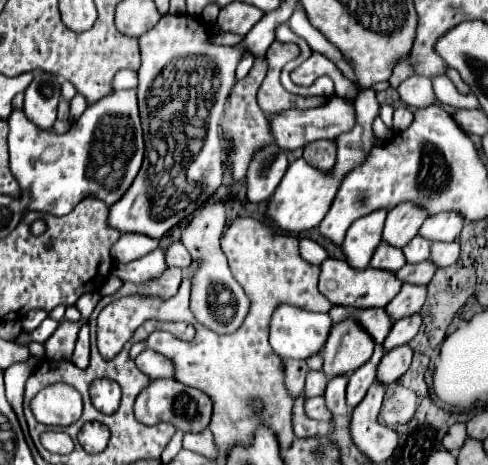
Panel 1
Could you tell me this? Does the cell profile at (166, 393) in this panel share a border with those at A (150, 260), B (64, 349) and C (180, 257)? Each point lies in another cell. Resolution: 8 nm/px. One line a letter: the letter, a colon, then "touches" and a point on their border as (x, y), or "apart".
A: apart
B: apart
C: apart

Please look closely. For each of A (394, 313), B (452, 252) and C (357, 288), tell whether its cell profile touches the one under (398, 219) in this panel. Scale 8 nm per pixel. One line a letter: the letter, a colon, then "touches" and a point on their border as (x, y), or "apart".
A: apart
B: apart
C: apart

